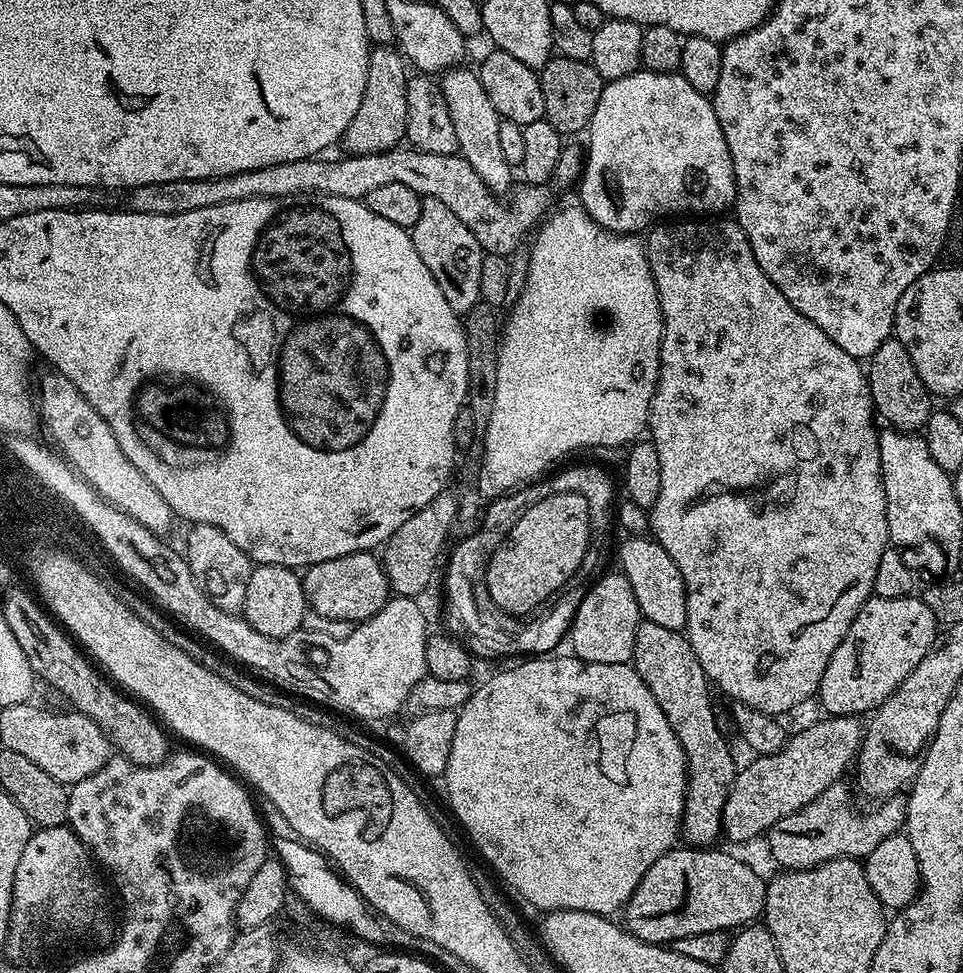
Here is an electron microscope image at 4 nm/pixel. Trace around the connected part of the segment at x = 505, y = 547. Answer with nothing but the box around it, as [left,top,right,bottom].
[482,492,590,618]

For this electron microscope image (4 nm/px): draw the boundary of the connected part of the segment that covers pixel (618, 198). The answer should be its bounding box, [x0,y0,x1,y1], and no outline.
[578,70,735,234]

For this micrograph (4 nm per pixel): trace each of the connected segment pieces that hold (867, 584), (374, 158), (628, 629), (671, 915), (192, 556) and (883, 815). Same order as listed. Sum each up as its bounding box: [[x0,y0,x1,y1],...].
[[646,218,890,718],[127,146,551,257],[570,571,641,664],[622,846,766,946],[182,524,254,613],[766,782,908,872]]

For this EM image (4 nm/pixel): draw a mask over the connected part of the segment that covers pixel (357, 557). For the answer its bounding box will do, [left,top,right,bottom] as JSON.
[302,550,390,622]

